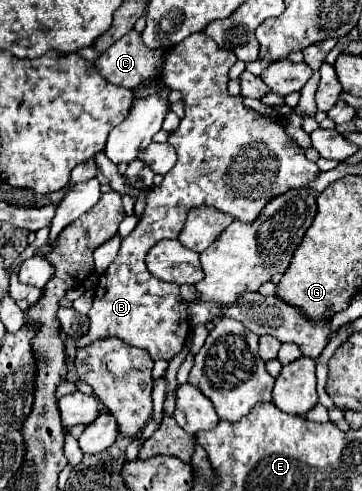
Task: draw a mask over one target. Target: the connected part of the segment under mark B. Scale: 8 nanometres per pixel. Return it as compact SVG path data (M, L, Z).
M194 33L176 47L172 47L166 57L164 57L164 67L162 67L162 81L178 89L184 99L184 117L180 119L180 125L176 131L168 135L168 145L176 149L176 165L164 175L160 185L154 185L148 195L146 195L146 211L142 221L136 225L136 229L120 243L120 251L116 259L110 263L106 273L100 277L96 293L94 293L94 303L88 313L90 317L90 329L84 337L76 341L76 347L84 349L90 343L106 337L118 337L124 343L132 347L146 349L154 361L164 359L170 361L176 353L182 351L186 345L188 333L190 333L190 323L188 323L188 303L180 297L180 291L176 285L154 279L150 271L146 269L144 257L146 253L162 239L176 239L184 227L186 215L192 207L208 205L216 207L228 215L232 215L238 221L250 223L254 221L262 207L274 197L280 195L288 189L294 187L310 187L310 181L318 175L318 165L314 161L308 161L304 155L304 149L286 135L286 129L272 121L270 117L264 117L256 113L254 109L244 107L242 97L232 97L228 95L228 71L236 63L236 55L232 51L220 49L214 39L210 39L206 33Z

